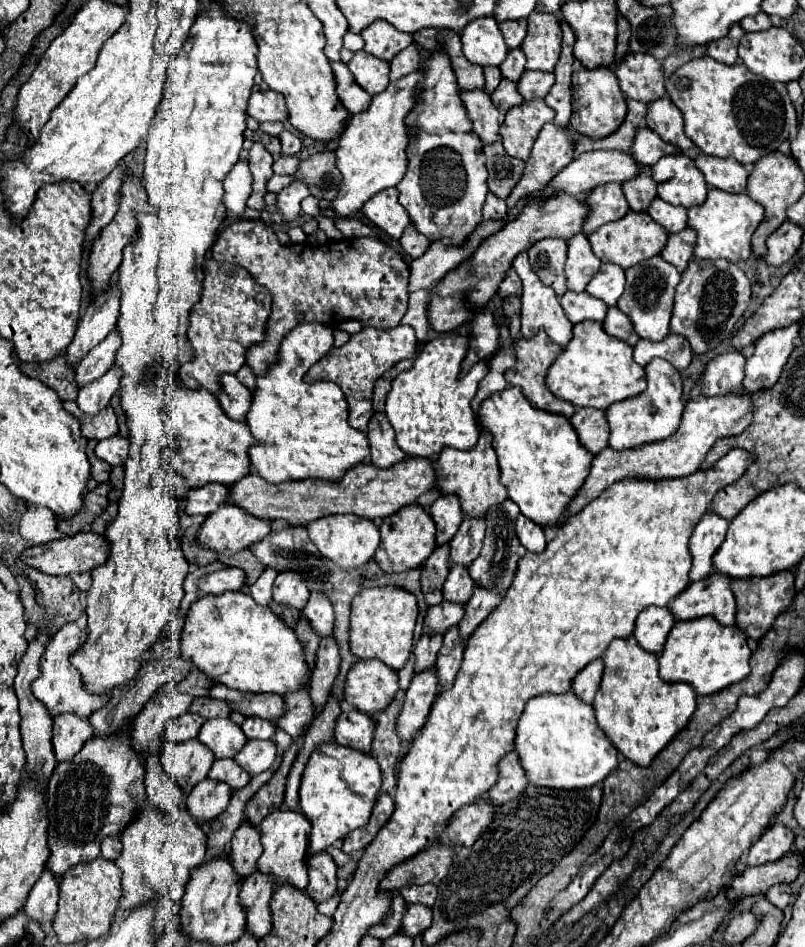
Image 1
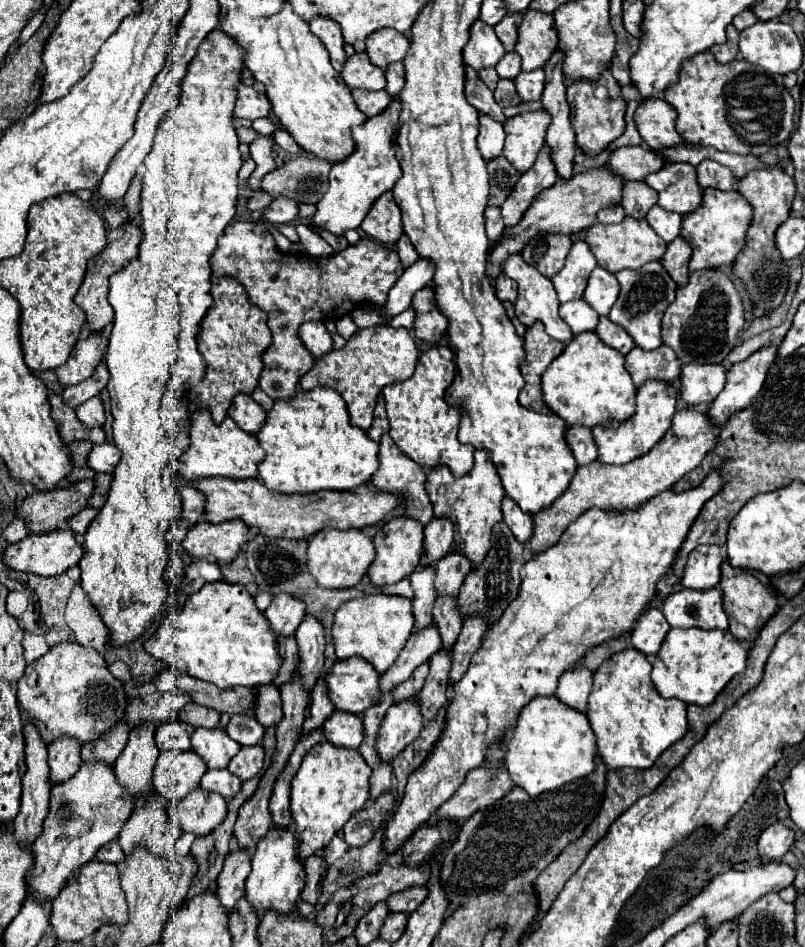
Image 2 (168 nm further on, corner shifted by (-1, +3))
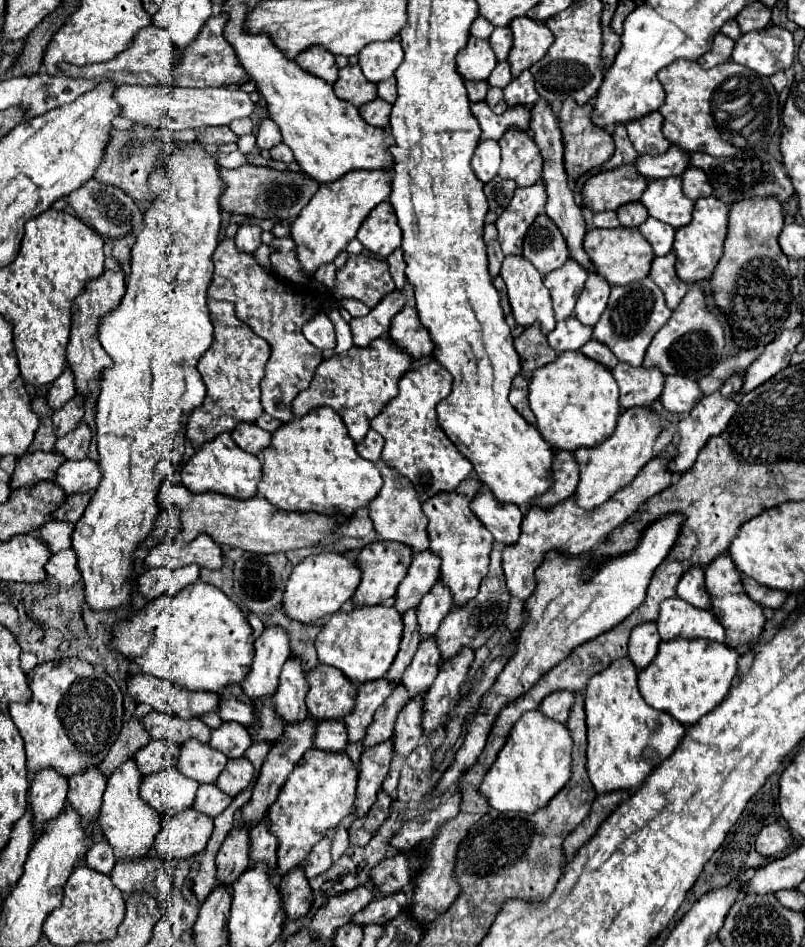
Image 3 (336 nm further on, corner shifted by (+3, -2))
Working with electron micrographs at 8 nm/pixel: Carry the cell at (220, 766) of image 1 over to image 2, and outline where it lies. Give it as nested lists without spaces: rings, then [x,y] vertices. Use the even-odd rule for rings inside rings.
[[[227,768],[225,770],[207,770],[205,776],[201,778],[201,788],[207,792],[221,794],[225,800],[229,800],[241,790],[241,780],[233,774],[229,774]]]

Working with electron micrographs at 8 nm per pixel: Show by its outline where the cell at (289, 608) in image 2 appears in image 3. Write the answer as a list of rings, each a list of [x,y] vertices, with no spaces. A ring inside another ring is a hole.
[[[265,627],[261,637],[255,641],[255,659],[247,679],[243,681],[243,691],[251,699],[269,695],[279,685],[279,673],[283,663],[289,659],[289,635],[281,627]]]

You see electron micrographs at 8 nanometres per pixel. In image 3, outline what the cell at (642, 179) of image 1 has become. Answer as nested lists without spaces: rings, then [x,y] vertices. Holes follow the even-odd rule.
[[[639,201],[625,203],[623,207],[617,209],[617,215],[619,215],[619,221],[623,227],[639,227],[649,217],[649,213],[645,211],[645,207]]]

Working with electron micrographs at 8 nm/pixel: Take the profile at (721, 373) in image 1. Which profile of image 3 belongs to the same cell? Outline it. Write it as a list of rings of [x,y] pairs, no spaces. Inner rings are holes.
[[[667,375],[665,389],[661,393],[661,403],[665,409],[673,413],[689,413],[699,399],[703,397],[701,387],[693,379],[685,379],[681,375]]]

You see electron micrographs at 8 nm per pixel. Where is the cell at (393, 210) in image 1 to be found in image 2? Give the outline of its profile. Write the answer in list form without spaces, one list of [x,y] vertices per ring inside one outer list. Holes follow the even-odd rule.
[[[385,192],[381,198],[377,198],[377,202],[361,222],[361,230],[383,244],[395,244],[399,240],[399,236],[403,234],[401,210],[393,202],[391,192]]]

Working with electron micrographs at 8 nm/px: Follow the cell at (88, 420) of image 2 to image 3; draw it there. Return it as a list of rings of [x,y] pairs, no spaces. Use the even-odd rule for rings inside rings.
[[[81,421],[81,423],[77,425],[77,429],[69,431],[69,435],[65,435],[65,437],[61,437],[61,439],[57,441],[55,449],[57,449],[59,453],[63,453],[67,459],[83,459],[83,457],[87,457],[87,453],[89,453],[91,437],[93,437],[91,427],[89,427],[85,421]]]

